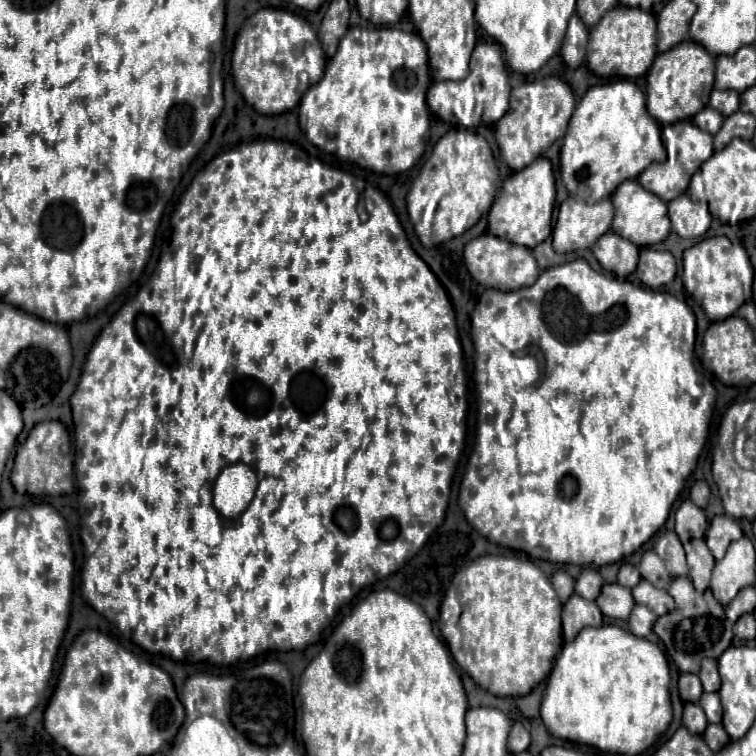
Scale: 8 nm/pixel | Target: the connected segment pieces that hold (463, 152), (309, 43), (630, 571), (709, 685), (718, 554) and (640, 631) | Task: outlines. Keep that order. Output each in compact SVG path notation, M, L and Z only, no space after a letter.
M466 128L448 131L434 145L430 159L424 163L424 167L420 169L420 175L416 177L414 185L410 187L410 191L406 195L408 215L410 215L410 221L414 223L414 229L416 229L417 236L420 237L422 245L424 247L440 245L442 241L450 241L450 239L462 235L472 225L476 225L478 219L484 213L488 213L488 209L494 201L497 191L496 179L498 178L499 172L492 149L482 135Z
M260 9L246 19L236 37L232 53L232 75L236 89L258 113L280 115L294 109L308 87L324 75L326 57L310 23L282 9Z
M624 563L624 565L620 567L620 571L618 571L618 583L620 583L622 587L632 589L632 587L638 585L638 581L640 581L640 571L638 571L634 565Z
M704 659L698 677L702 681L704 691L718 691L720 689L720 675L718 675L716 659Z
M716 515L710 521L710 529L706 533L706 543L714 555L714 559L722 559L728 545L742 537L742 529L738 523L726 515Z
M634 605L632 613L630 613L630 619L628 619L628 625L630 625L630 631L632 631L636 637L646 637L646 635L652 631L656 619L658 619L658 617L656 617L648 607L644 607L644 605Z

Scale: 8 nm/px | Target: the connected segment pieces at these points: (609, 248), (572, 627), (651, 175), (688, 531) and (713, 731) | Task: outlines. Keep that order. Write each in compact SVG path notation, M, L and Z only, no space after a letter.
M608 231L606 235L602 235L596 241L596 245L592 247L592 253L606 271L616 273L618 277L628 277L636 269L636 259L638 259L640 247L636 247L634 243L628 243L626 239L620 239L620 235Z
M572 595L562 609L562 633L564 643L570 643L580 629L584 627L600 627L602 613L594 601L586 601L580 595Z
M680 121L680 123L666 125L662 129L662 139L666 145L666 161L650 165L638 177L638 183L646 191L652 191L654 195L658 195L660 199L664 199L668 203L668 201L676 199L676 195L682 195L688 189L690 177L714 153L714 149L712 149L712 135L708 135L706 131L700 131L692 121Z
M690 499L682 501L682 505L676 511L676 533L682 539L682 543L696 539L696 535L704 535L706 527L708 521L704 517L704 511L696 507Z
M708 725L704 731L704 741L712 751L720 751L720 747L724 747L730 741L730 737L722 725Z

